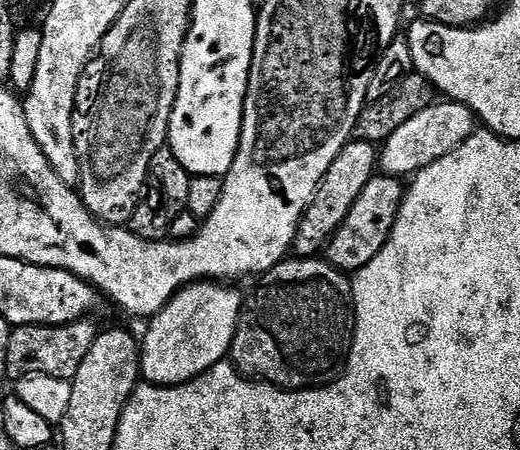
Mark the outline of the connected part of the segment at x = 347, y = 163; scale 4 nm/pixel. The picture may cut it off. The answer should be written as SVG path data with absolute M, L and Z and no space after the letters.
M352 140L346 144L340 156L332 162L332 166L314 193L310 205L306 207L298 222L297 234L291 246L295 257L317 257L329 245L329 241L342 226L348 212L359 198L360 192L375 177L377 168L378 150L373 143Z

